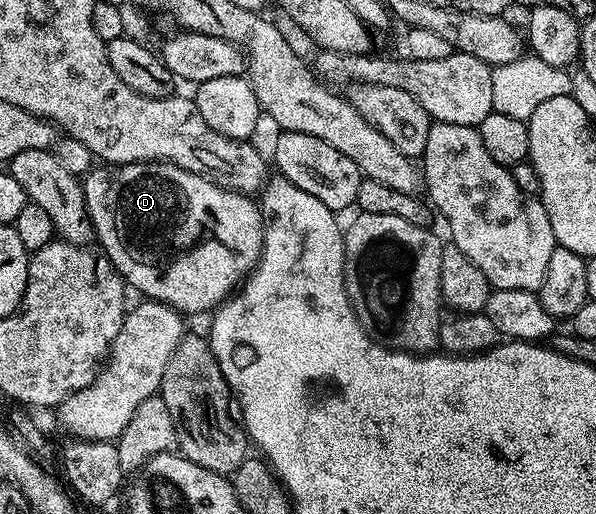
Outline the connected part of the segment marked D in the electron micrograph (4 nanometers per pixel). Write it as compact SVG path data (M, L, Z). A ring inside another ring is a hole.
M118 163L115 165L100 165L88 172L82 179L86 209L92 222L95 242L100 242L99 250L107 255L125 284L136 291L141 291L144 299L153 299L155 303L165 303L185 316L211 313L229 298L247 279L248 274L256 267L264 248L264 216L255 198L240 195L237 191L228 191L218 186L214 181L202 177L198 173L190 173L173 163Z

